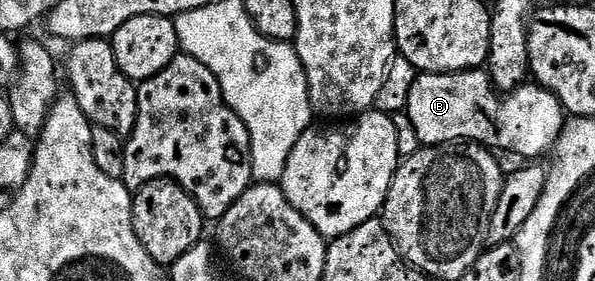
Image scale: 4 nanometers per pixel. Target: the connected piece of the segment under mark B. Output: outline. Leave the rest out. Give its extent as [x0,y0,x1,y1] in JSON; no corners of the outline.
[404,69,564,161]

